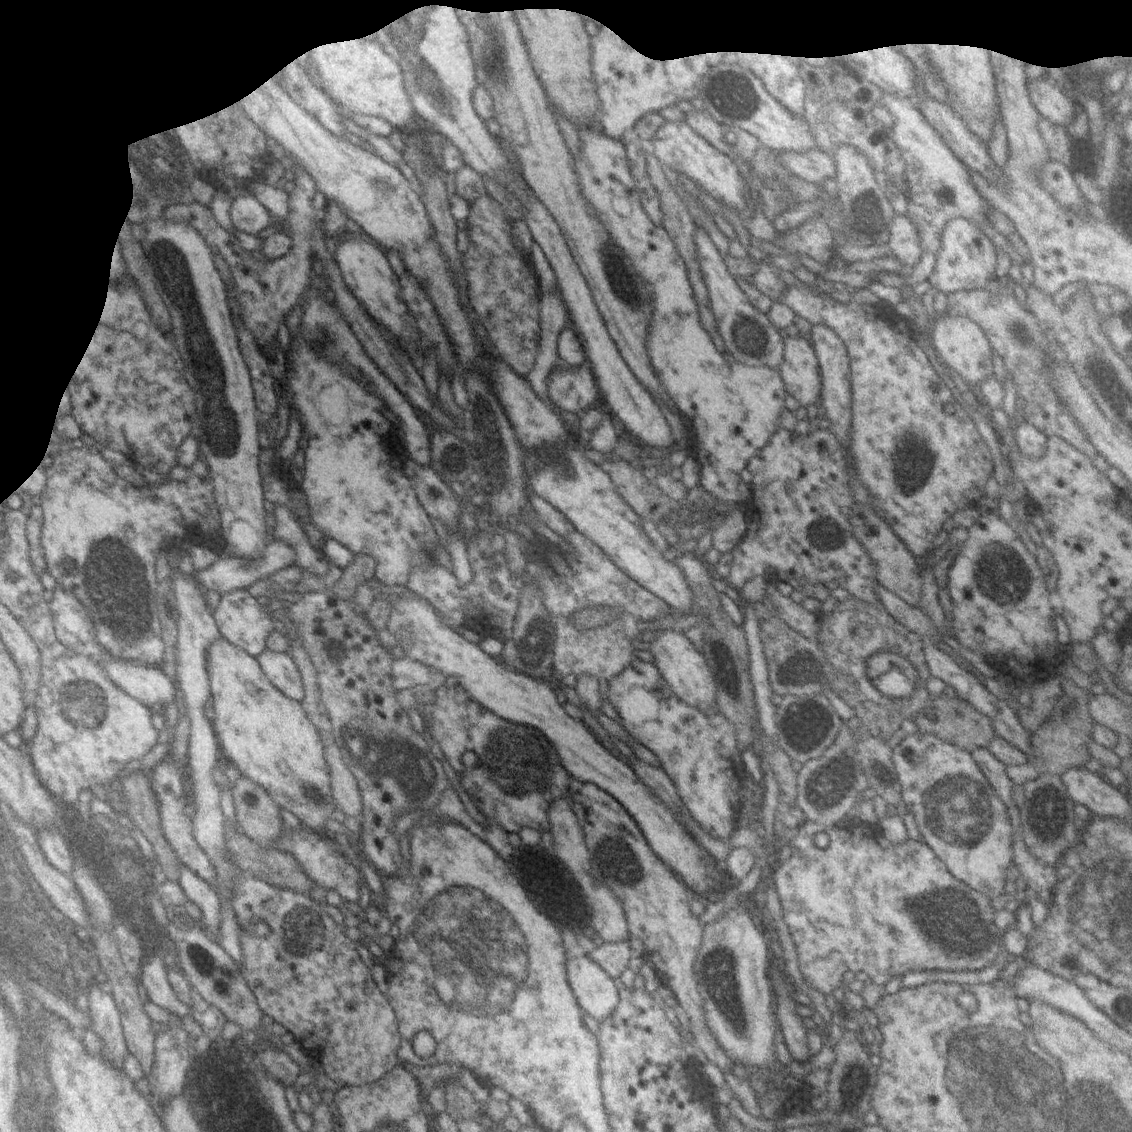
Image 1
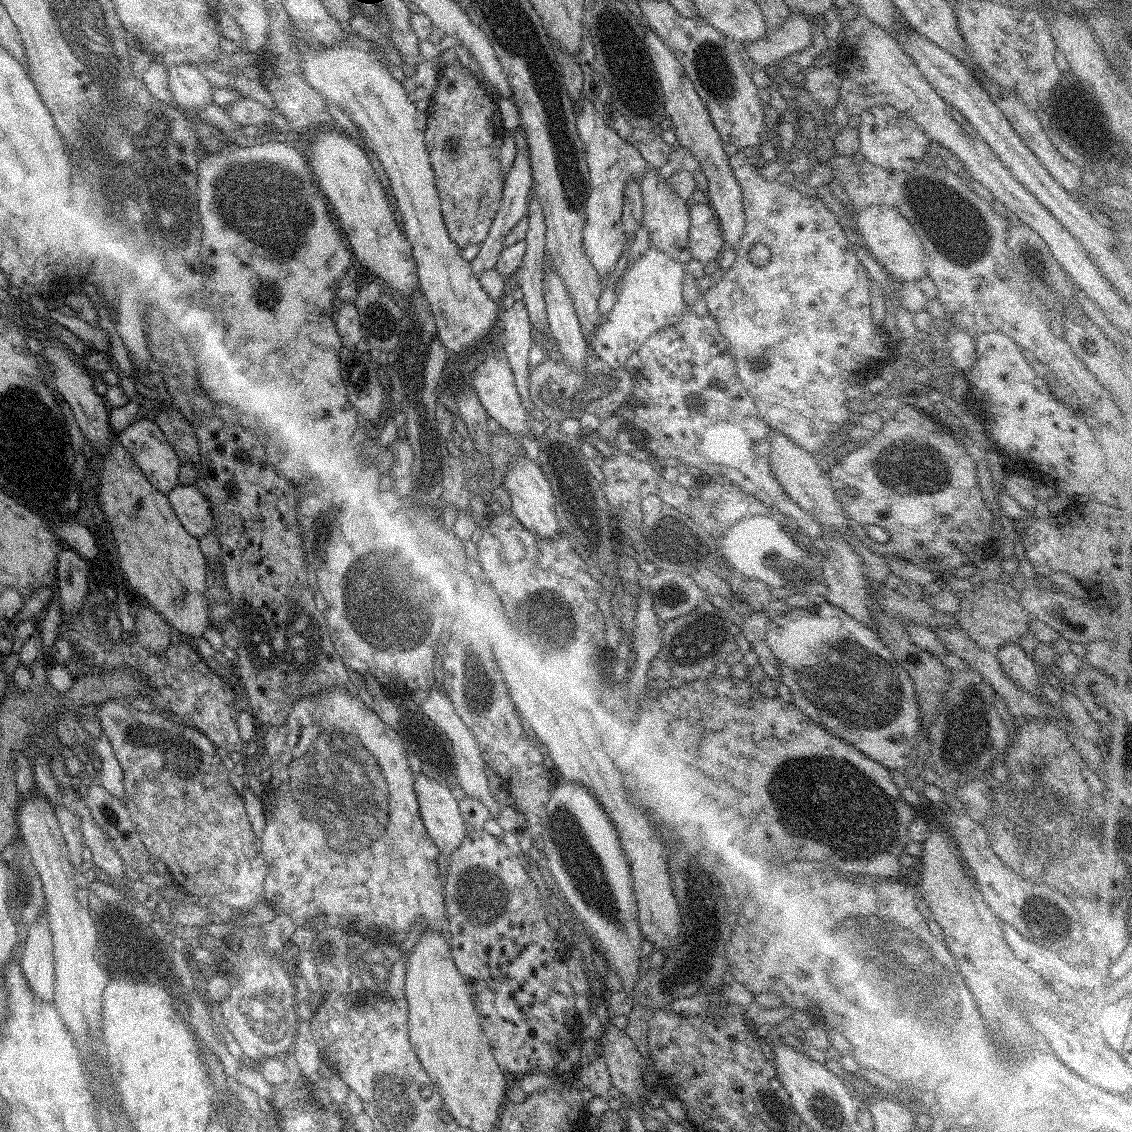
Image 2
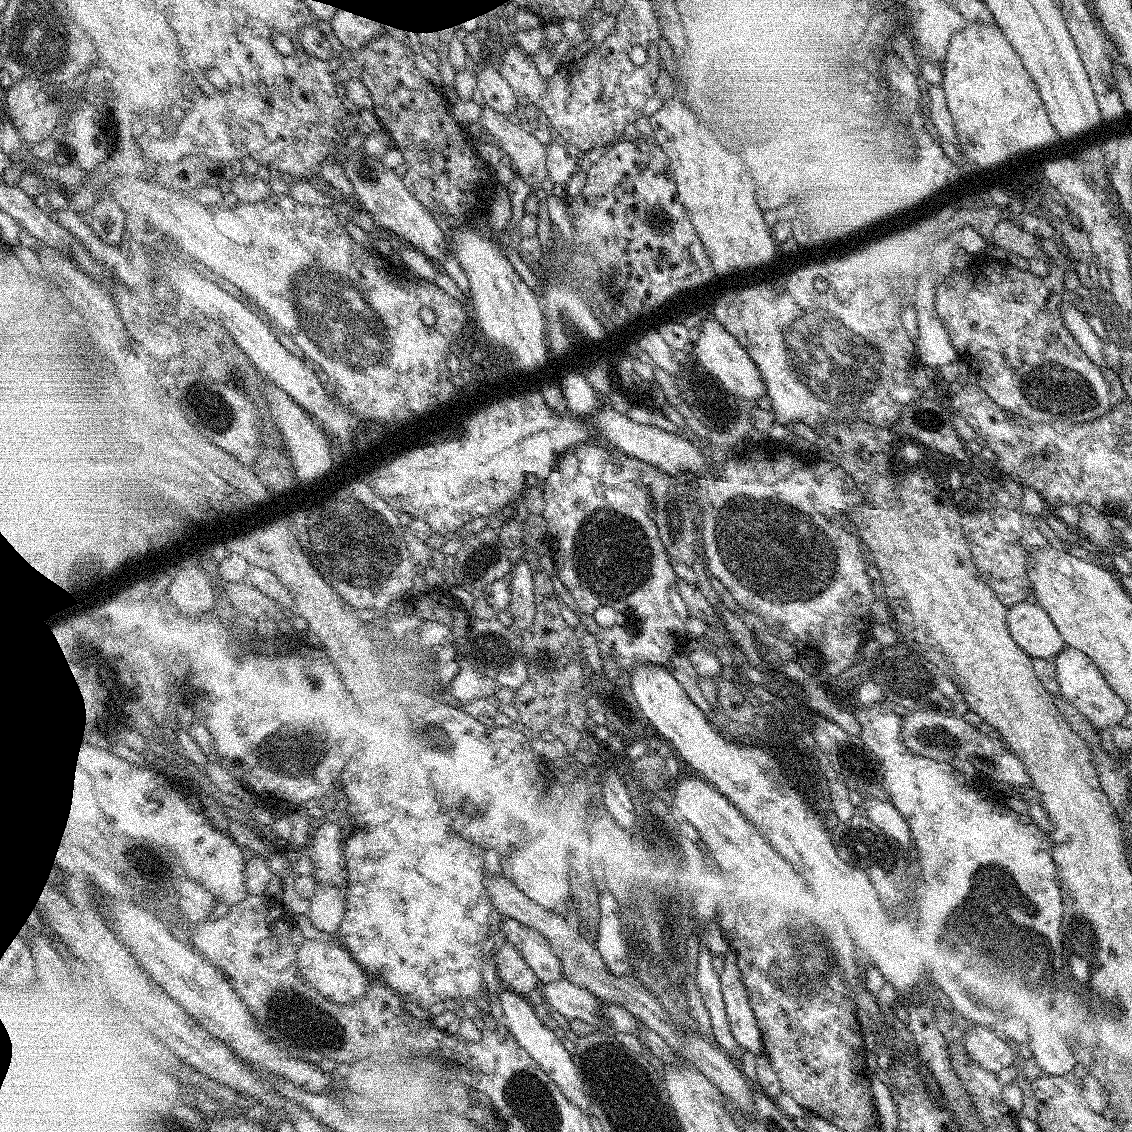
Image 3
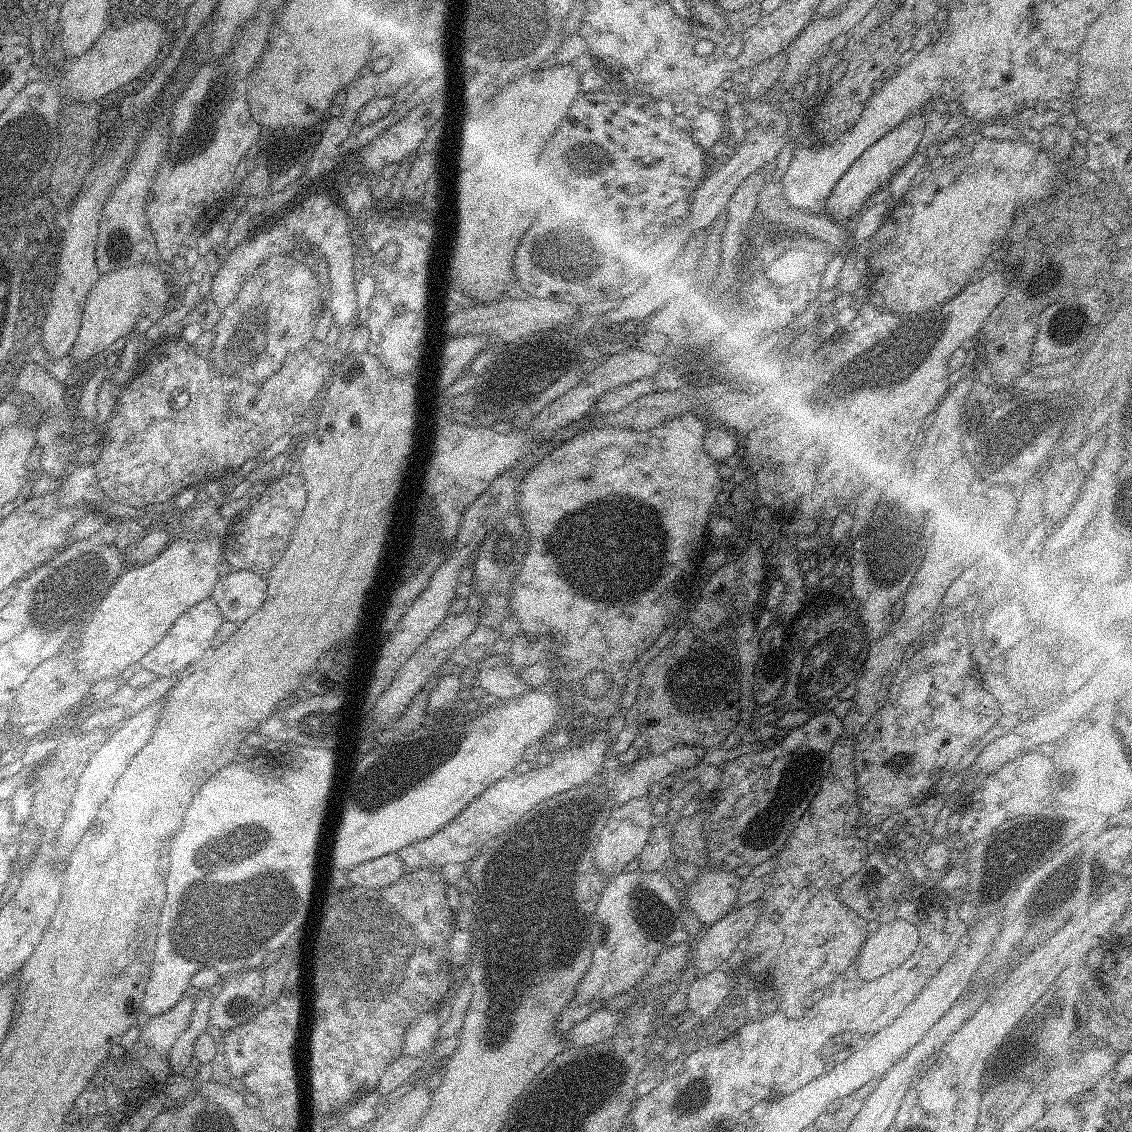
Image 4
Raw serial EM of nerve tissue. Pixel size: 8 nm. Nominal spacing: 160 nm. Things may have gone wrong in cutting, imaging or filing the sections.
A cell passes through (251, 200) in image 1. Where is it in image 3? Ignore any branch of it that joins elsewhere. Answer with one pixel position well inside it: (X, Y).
(991, 912)

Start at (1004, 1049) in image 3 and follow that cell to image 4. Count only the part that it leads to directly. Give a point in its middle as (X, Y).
(238, 1001)

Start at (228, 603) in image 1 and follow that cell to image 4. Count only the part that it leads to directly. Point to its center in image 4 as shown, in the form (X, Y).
(192, 633)

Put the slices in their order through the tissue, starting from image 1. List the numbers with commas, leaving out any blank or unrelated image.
1, 2, 3, 4

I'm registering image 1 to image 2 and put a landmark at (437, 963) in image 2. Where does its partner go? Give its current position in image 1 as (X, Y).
(577, 1118)

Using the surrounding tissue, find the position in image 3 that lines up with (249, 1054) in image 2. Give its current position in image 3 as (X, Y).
(914, 133)

